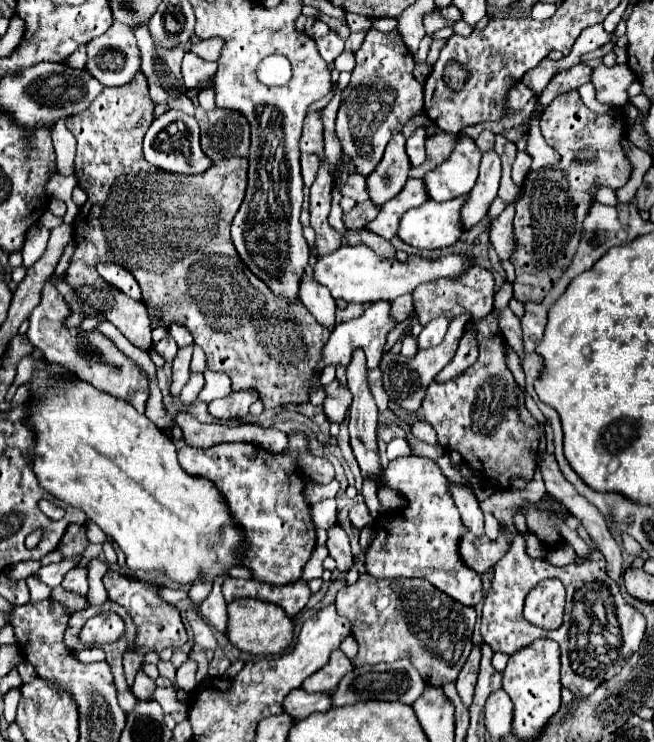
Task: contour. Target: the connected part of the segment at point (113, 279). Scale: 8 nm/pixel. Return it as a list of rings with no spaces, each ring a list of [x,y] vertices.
[[[98,264],[98,274],[104,276],[104,280],[108,280],[108,284],[114,284],[118,290],[124,290],[132,300],[136,300],[136,302],[142,300],[140,286],[126,268],[122,268],[118,264]]]

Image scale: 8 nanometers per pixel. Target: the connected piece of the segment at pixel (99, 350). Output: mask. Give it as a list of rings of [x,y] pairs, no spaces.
[[[46,284],[42,290],[40,304],[32,310],[32,314],[28,318],[30,320],[30,328],[26,334],[28,340],[38,350],[42,350],[42,354],[50,362],[58,362],[58,364],[72,368],[72,372],[76,372],[76,376],[80,376],[80,380],[86,380],[92,386],[96,386],[98,390],[108,392],[108,394],[132,404],[138,412],[144,412],[144,406],[148,400],[146,374],[130,358],[126,358],[114,346],[114,342],[110,342],[98,330],[82,332],[78,328],[64,328],[64,320],[68,314],[70,314],[70,310],[68,310],[64,298],[60,296],[60,292],[52,284]]]

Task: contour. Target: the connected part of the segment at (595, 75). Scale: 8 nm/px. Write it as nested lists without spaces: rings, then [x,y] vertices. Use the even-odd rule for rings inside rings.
[[[628,64],[616,66],[596,66],[592,72],[592,84],[596,86],[596,98],[602,104],[626,106],[628,104],[628,86],[636,80],[636,74]]]

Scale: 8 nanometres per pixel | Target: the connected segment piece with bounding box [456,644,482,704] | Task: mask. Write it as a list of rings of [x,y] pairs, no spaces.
[[[474,644],[458,680],[456,680],[456,688],[458,688],[458,694],[460,698],[464,700],[464,704],[470,704],[472,702],[472,696],[474,696],[474,684],[476,684],[476,676],[478,676],[478,666],[480,666],[480,644]]]

